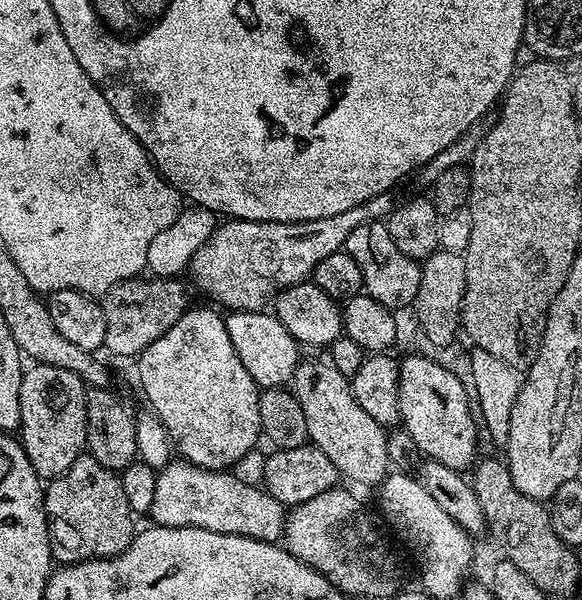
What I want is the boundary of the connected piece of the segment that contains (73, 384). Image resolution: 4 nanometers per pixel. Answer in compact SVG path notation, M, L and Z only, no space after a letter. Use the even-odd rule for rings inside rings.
M36 363L25 370L22 377L22 421L18 438L24 445L30 465L39 473L41 480L57 479L80 455L85 454L86 401L88 391L84 380L70 369L58 369L54 365Z

